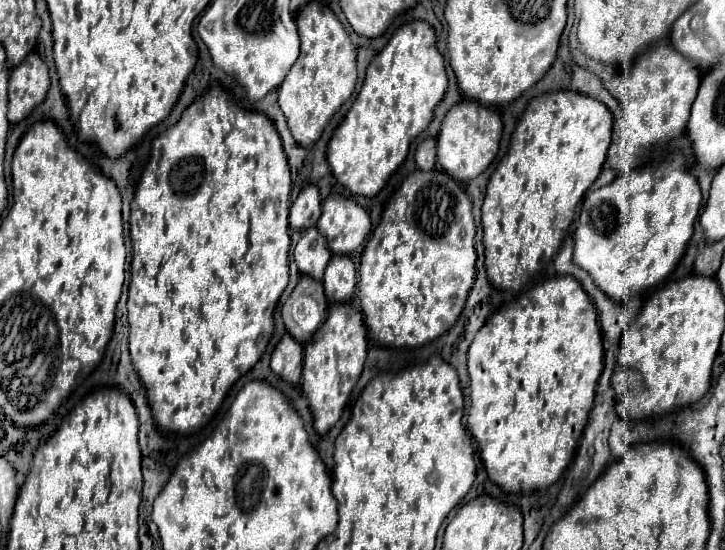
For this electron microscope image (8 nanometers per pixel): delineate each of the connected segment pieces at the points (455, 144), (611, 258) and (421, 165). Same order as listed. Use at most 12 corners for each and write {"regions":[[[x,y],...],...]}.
{"regions":[[[462,99],[438,133],[438,163],[470,181],[496,157],[502,119]],[[676,151],[580,205],[572,261],[608,297],[660,283],[702,193]],[[436,139],[420,141],[414,153],[418,169],[436,167]]]}

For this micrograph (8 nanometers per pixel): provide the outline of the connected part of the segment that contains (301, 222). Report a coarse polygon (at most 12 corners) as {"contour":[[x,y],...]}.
{"contour":[[306,185],[290,207],[290,227],[304,231],[320,217],[320,191]]}

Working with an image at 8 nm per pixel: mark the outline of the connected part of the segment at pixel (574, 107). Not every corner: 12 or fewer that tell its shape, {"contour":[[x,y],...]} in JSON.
{"contour":[[534,97],[482,205],[518,291],[562,245],[612,135],[598,99]]}

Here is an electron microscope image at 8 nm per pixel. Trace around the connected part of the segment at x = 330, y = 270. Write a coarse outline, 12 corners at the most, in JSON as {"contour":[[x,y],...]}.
{"contour":[[332,255],[322,283],[330,303],[350,301],[356,267]]}

